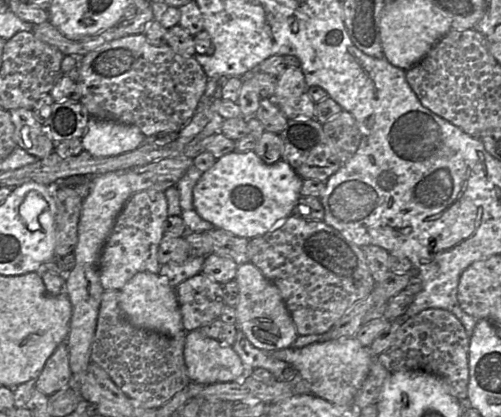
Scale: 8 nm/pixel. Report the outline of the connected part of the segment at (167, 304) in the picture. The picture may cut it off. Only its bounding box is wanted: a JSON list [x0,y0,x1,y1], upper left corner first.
[119,271,184,336]

